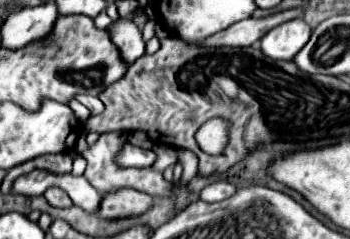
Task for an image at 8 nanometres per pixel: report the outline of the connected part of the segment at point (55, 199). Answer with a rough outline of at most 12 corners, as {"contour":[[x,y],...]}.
{"contour":[[57,187],[45,191],[53,207],[71,207],[69,195]]}

